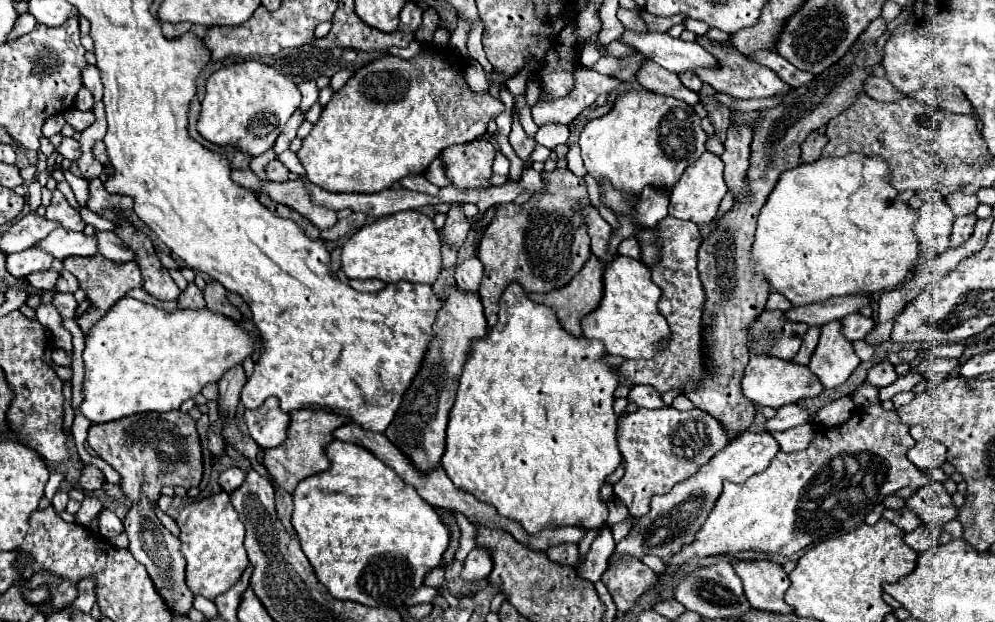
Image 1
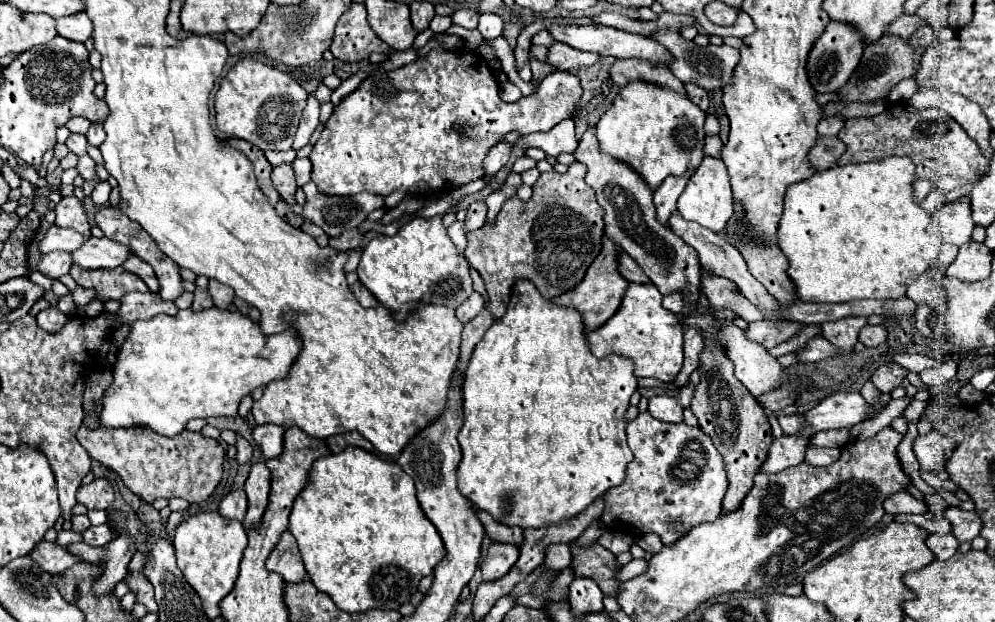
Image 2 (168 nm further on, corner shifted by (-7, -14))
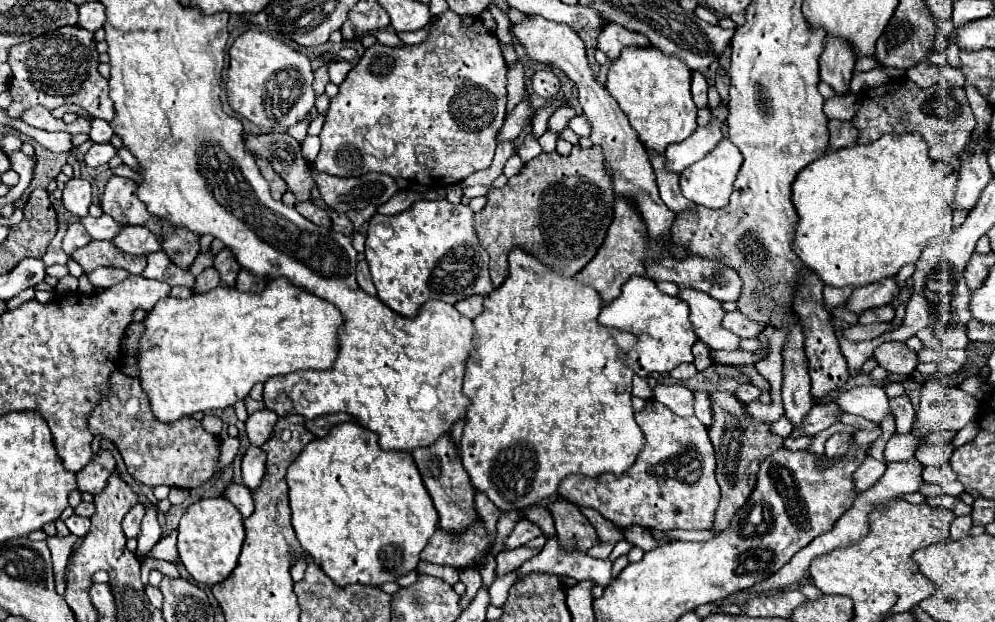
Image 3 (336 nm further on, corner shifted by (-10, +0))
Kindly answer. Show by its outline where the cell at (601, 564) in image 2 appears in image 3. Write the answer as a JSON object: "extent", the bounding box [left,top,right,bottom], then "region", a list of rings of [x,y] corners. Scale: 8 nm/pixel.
{"extent":[549,501,601,553],"region":[[[555,501],[549,505],[549,511],[555,519],[557,539],[563,549],[573,549],[579,553],[587,553],[593,545],[601,543],[595,527],[587,521],[587,517],[573,503]]]}

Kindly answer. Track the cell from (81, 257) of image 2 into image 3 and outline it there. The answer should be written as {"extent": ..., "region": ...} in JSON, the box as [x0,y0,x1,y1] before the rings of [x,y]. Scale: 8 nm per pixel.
{"extent":[109,227,161,255],"region":[[[123,227],[113,239],[109,239],[117,249],[131,255],[147,255],[161,249],[159,239],[147,227]]]}

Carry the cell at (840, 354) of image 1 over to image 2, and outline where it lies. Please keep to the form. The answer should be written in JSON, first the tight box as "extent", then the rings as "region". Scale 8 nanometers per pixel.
{"extent":[822,317,868,355],"region":[[[846,317],[846,319],[838,319],[838,321],[830,321],[822,325],[822,335],[836,347],[840,347],[842,355],[848,355],[856,341],[858,341],[858,333],[860,329],[868,323],[866,317]]]}

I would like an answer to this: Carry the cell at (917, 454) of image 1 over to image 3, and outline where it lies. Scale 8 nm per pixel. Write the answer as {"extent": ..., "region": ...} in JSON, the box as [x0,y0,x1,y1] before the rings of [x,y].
{"extent":[915,379,977,437],"region":[[[929,379],[921,389],[921,407],[915,413],[915,427],[923,437],[935,433],[957,433],[977,415],[977,399],[959,387]]]}

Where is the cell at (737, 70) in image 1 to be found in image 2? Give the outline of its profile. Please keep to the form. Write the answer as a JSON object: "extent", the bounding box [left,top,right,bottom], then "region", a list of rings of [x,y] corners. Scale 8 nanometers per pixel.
{"extent":[650,29,740,91],"region":[[[656,29],[650,37],[656,39],[658,43],[662,43],[666,47],[666,51],[670,51],[670,55],[674,55],[674,67],[670,67],[674,77],[678,77],[682,83],[696,83],[696,85],[704,87],[706,91],[726,87],[730,83],[732,71],[740,59],[738,49],[734,49],[734,47],[712,45],[712,43],[708,43],[706,47],[700,47],[694,41],[686,41],[678,29]]]}

